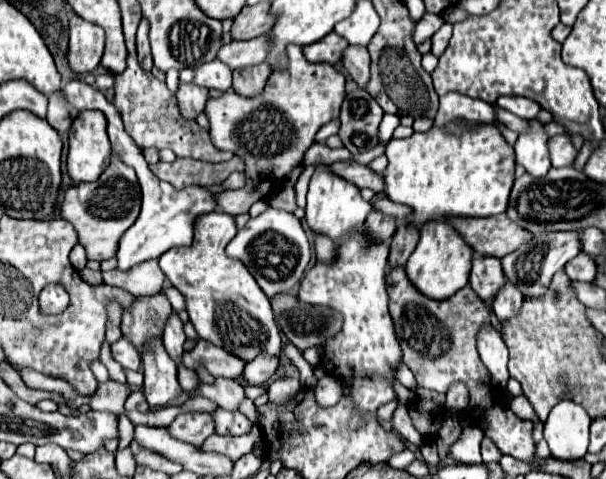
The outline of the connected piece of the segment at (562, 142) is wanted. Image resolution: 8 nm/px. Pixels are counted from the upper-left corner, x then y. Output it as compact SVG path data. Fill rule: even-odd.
M567 133L551 137L549 139L549 151L551 151L553 167L569 167L569 165L573 165L575 157L577 157L577 149L571 143L571 137Z

